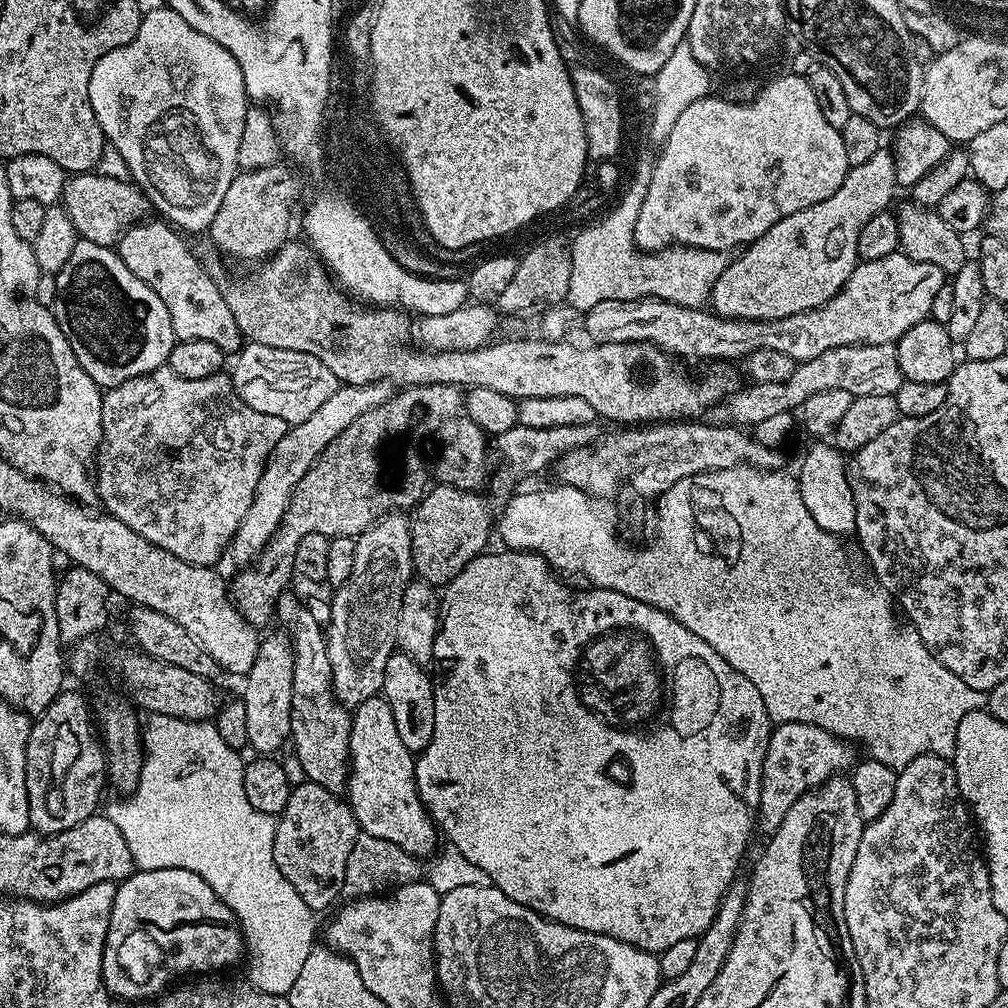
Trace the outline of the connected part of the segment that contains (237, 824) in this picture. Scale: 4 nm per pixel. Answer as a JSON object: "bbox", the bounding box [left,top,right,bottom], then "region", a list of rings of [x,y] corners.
{"bbox":[106,715,318,996],"region":[[[154,715],[147,719],[142,728],[144,761],[138,786],[123,798],[116,798],[120,800],[106,808],[107,816],[122,830],[122,838],[130,846],[130,858],[139,871],[181,868],[198,874],[230,906],[240,923],[246,964],[248,960],[247,983],[266,994],[287,996],[317,943],[318,928],[316,932],[317,917],[312,909],[298,898],[298,890],[282,878],[282,870],[274,862],[277,817],[250,806],[244,789],[245,761],[240,760],[239,751],[222,740],[215,723]]]}

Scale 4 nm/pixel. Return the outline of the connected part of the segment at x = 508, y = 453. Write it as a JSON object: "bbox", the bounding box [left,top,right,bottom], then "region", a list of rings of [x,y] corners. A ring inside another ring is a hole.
{"bbox":[490,423,597,502],"region":[[[516,423],[506,434],[498,434],[494,437],[494,456],[500,459],[500,465],[495,465],[490,476],[492,484],[492,496],[499,502],[507,502],[512,499],[517,491],[519,480],[540,472],[544,467],[553,465],[560,457],[565,456],[570,450],[581,448],[593,443],[597,439],[597,425],[595,423],[586,426],[550,426],[546,430],[538,430],[534,426],[522,426]]]}

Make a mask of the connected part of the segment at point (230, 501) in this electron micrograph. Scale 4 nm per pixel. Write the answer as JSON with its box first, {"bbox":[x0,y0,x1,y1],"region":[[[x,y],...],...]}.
{"bbox":[94,366,290,566],"region":[[[167,366],[156,368],[138,378],[130,378],[118,386],[107,389],[102,395],[102,442],[94,457],[94,483],[99,503],[108,515],[118,518],[118,522],[126,522],[134,534],[146,538],[146,542],[154,542],[162,550],[174,554],[191,564],[205,566],[219,565],[220,555],[229,551],[234,534],[246,510],[256,497],[256,487],[264,473],[264,463],[270,458],[274,446],[282,442],[290,425],[282,418],[274,418],[274,414],[262,414],[262,410],[250,410],[232,385],[232,377],[228,374],[217,374],[210,378],[178,378],[174,370]]]}

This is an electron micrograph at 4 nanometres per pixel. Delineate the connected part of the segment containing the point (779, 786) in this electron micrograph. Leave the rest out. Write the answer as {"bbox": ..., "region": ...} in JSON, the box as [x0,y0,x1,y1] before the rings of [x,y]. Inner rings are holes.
{"bbox":[755,722,854,834],"region":[[[806,722],[776,724],[768,739],[762,766],[760,808],[755,819],[759,831],[761,828],[765,834],[776,832],[778,826],[782,826],[782,818],[786,818],[786,810],[790,810],[790,806],[794,806],[794,802],[798,802],[802,794],[851,769],[854,764],[852,751],[854,748],[849,741],[830,734],[830,730],[822,730],[822,726]]]}

